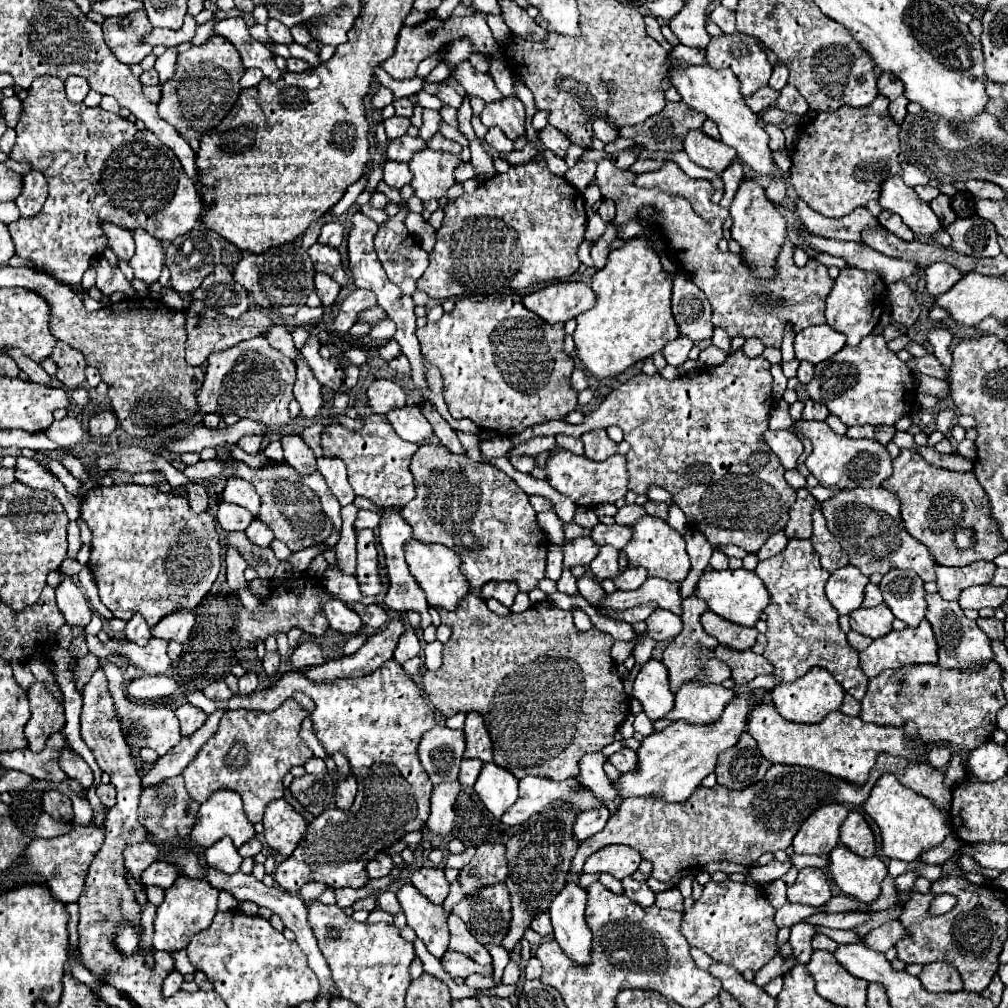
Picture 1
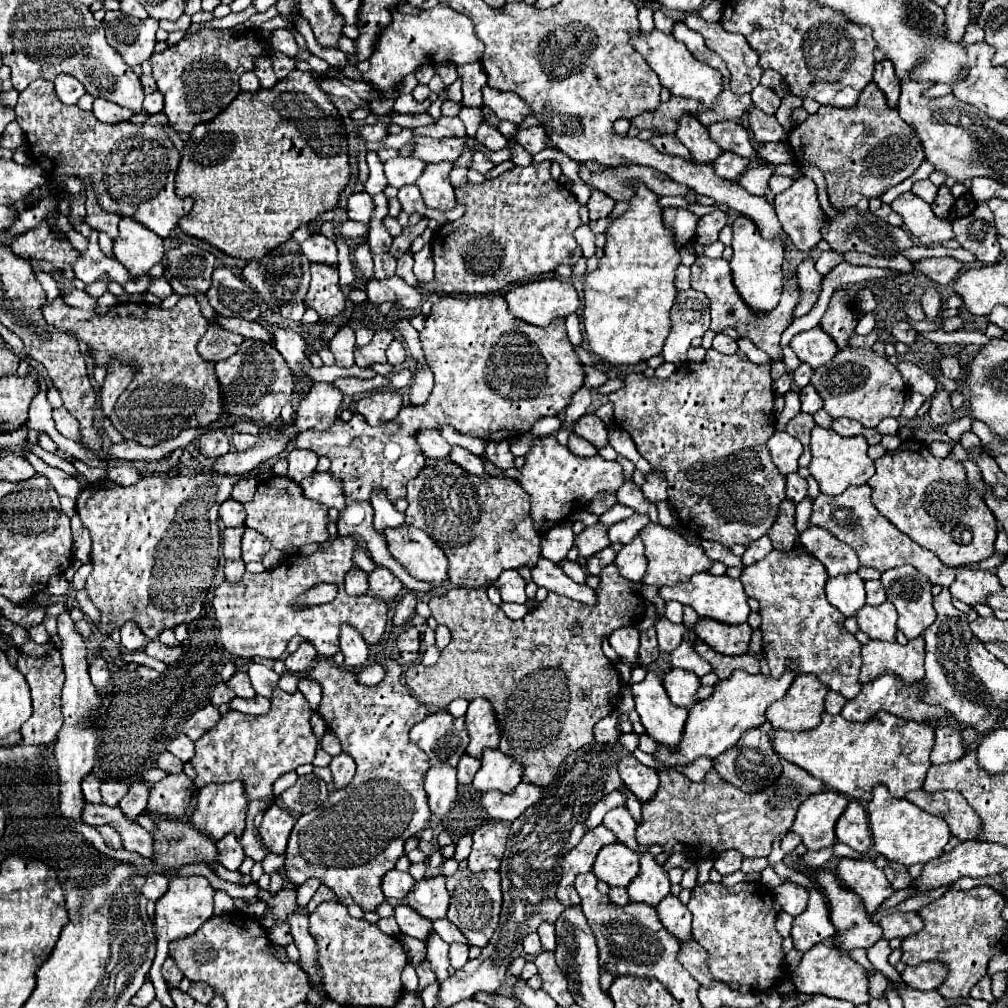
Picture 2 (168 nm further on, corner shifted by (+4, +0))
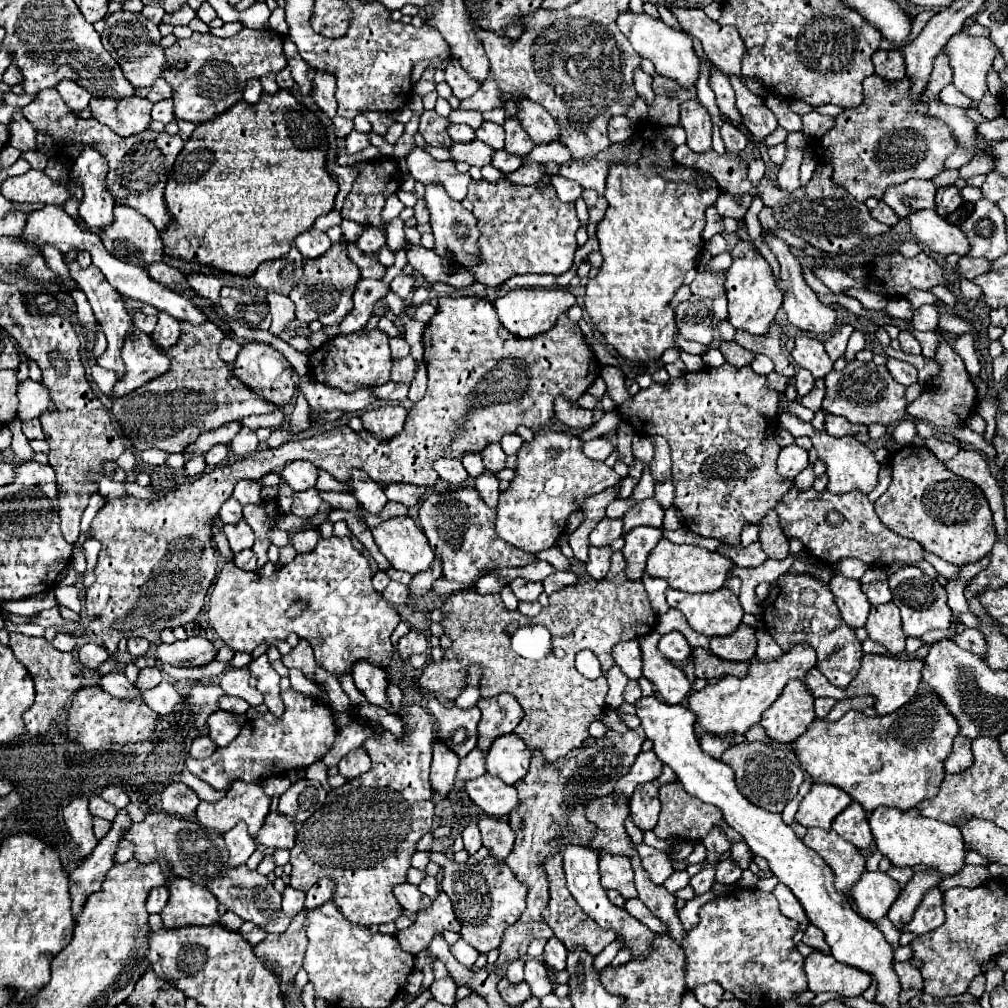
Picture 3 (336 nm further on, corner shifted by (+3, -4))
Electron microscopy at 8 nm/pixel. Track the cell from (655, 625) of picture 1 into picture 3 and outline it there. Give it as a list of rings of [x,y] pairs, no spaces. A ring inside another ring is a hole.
[[[670,632],[660,638],[658,650],[672,662],[684,662],[690,654],[690,644],[680,632]]]

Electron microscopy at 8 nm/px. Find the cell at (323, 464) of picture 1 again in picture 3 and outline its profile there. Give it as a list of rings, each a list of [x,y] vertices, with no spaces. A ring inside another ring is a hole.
[[[318,488],[302,490],[302,492],[292,494],[292,512],[296,516],[314,516],[314,514],[318,514],[320,504],[322,504],[322,498],[320,498]]]

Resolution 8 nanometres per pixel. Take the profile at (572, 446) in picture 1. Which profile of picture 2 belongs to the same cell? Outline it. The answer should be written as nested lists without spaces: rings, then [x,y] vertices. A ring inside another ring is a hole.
[[[571,434],[567,446],[569,446],[571,452],[575,452],[577,456],[595,456],[595,454],[597,454],[597,448],[595,448],[589,440],[585,440],[585,438],[577,436],[577,434]]]

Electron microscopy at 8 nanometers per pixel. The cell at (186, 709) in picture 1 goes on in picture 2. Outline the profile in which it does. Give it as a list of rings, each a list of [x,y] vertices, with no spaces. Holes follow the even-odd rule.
[[[205,706],[203,710],[195,712],[187,724],[185,724],[185,734],[191,738],[191,740],[199,740],[203,734],[211,732],[215,728],[215,724],[219,722],[221,718],[221,712],[215,708],[215,706]]]

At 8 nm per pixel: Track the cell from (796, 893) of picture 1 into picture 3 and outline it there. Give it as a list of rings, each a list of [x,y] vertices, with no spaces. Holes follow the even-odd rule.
[[[778,884],[778,886],[774,888],[774,896],[776,896],[778,904],[780,904],[780,912],[782,912],[786,918],[792,918],[792,920],[796,920],[796,922],[800,922],[800,924],[808,924],[808,918],[806,918],[804,910],[802,910],[802,904],[798,902],[798,898],[792,894],[792,890],[790,890],[788,886]]]

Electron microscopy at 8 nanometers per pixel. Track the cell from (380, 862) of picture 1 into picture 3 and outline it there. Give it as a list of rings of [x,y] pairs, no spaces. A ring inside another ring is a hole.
[[[398,884],[394,886],[394,896],[398,900],[398,904],[404,908],[404,910],[410,910],[410,912],[418,912],[418,910],[424,910],[432,904],[432,900],[428,896],[424,896],[418,886],[414,884]]]

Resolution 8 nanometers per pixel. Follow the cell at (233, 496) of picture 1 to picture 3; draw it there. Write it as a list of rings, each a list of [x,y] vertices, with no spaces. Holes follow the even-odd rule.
[[[242,480],[236,484],[234,488],[234,494],[232,494],[242,506],[246,504],[258,504],[262,498],[260,498],[260,484],[254,482],[254,480]]]

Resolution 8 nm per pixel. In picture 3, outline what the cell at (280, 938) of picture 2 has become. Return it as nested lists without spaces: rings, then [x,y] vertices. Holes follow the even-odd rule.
[[[302,910],[288,926],[284,934],[268,934],[260,944],[254,946],[254,954],[282,978],[282,996],[286,996],[286,984],[296,976],[302,966],[304,952],[306,952],[306,910]],[[282,968],[282,970],[278,970]]]

